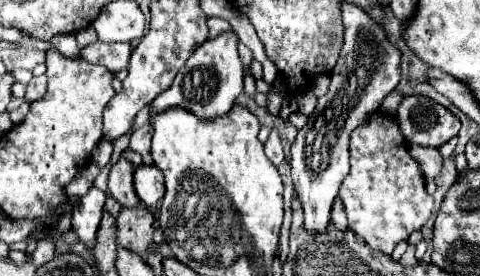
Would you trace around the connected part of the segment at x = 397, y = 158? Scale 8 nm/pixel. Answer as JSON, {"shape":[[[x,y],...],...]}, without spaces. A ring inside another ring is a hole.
{"shape":[[[376,110],[370,114],[370,122],[366,126],[358,126],[350,138],[350,174],[344,178],[340,186],[340,202],[344,206],[344,212],[348,216],[348,230],[352,230],[356,236],[360,236],[372,250],[378,250],[386,256],[392,256],[398,242],[408,240],[408,236],[416,230],[420,230],[426,220],[432,214],[434,200],[426,192],[426,180],[420,170],[420,164],[410,156],[408,146],[402,146],[406,138],[402,138],[402,130],[398,126],[398,120],[392,116],[382,114]]]}

